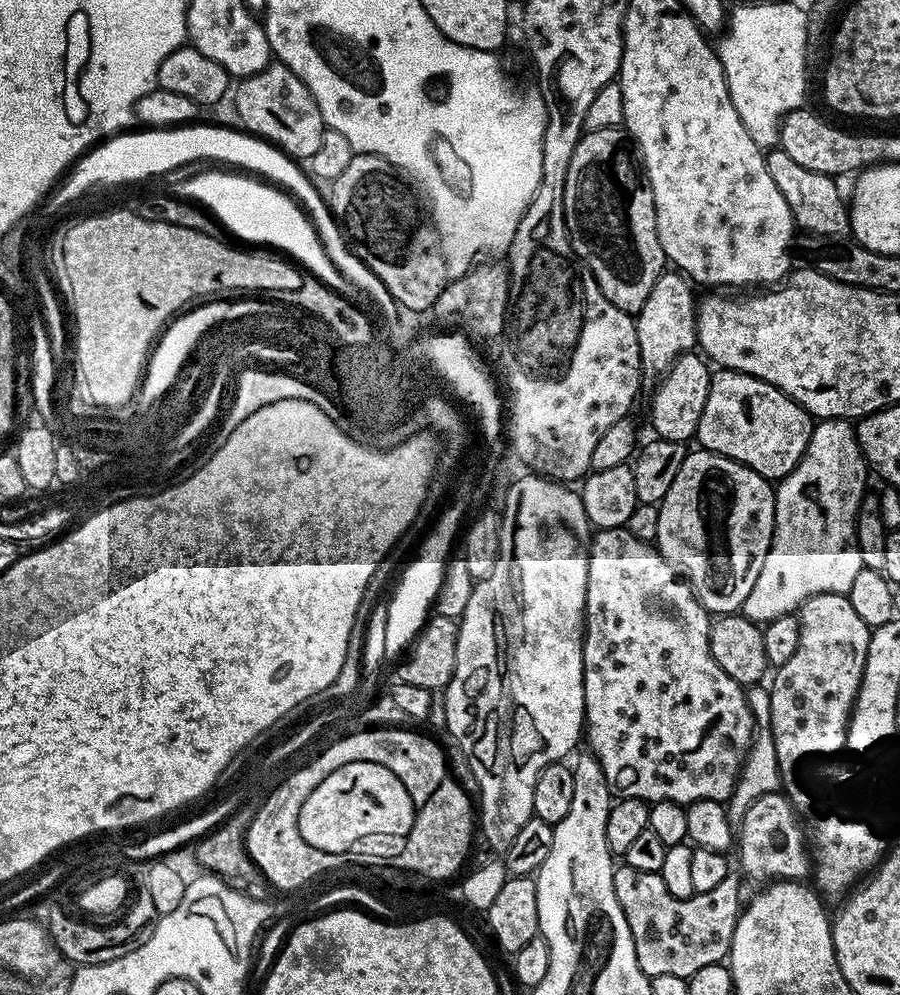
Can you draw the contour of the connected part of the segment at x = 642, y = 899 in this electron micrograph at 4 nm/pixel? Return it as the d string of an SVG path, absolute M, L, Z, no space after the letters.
M620 866L613 871L612 877L618 906L622 906L622 914L626 914L626 922L634 938L638 966L649 978L658 974L678 974L687 978L698 974L702 966L721 963L731 953L734 930L742 911L740 880L736 873L730 872L722 882L718 882L718 886L714 886L714 890L695 893L685 900L674 898L674 894L666 890L666 882L662 882L659 872L647 872Z

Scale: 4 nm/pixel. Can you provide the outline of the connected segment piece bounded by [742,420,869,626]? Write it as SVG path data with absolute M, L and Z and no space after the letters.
M822 420L813 427L804 457L789 476L775 485L776 525L772 531L772 545L766 554L766 562L762 562L758 582L754 582L754 590L750 590L746 598L743 615L763 626L774 618L793 615L800 605L818 594L848 593L850 586L854 586L854 578L858 578L864 567L856 545L856 515L866 495L864 479L868 476L867 471L853 421Z

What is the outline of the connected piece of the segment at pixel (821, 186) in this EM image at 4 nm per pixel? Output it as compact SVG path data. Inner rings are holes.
M772 150L765 155L766 170L770 170L770 178L782 198L786 198L786 206L790 206L795 227L805 228L812 236L825 236L828 242L836 242L839 236L848 236L852 230L852 218L846 198L838 192L838 184L833 177L818 174L814 170L806 170L799 162L794 162L790 154Z

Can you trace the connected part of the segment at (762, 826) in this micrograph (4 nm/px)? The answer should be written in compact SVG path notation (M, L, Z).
M781 791L758 798L748 808L738 824L736 851L743 872L750 878L768 884L777 880L805 879L812 870L808 838L798 823L798 810Z

